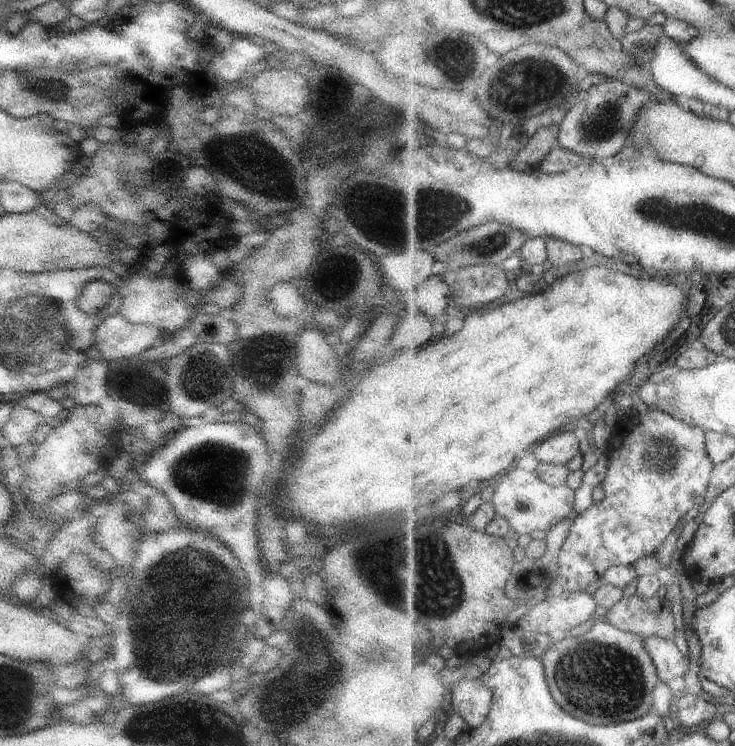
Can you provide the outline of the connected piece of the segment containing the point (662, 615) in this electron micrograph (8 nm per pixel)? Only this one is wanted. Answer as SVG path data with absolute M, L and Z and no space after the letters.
M639 594L623 598L606 612L604 620L623 631L639 634L645 638L673 639L673 606L669 600L641 598Z

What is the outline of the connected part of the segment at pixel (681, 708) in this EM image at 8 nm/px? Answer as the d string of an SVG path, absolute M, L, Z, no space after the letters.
M679 695L675 706L676 721L682 727L688 730L693 726L699 726L711 721L715 721L719 708L716 704L705 702L699 696Z

